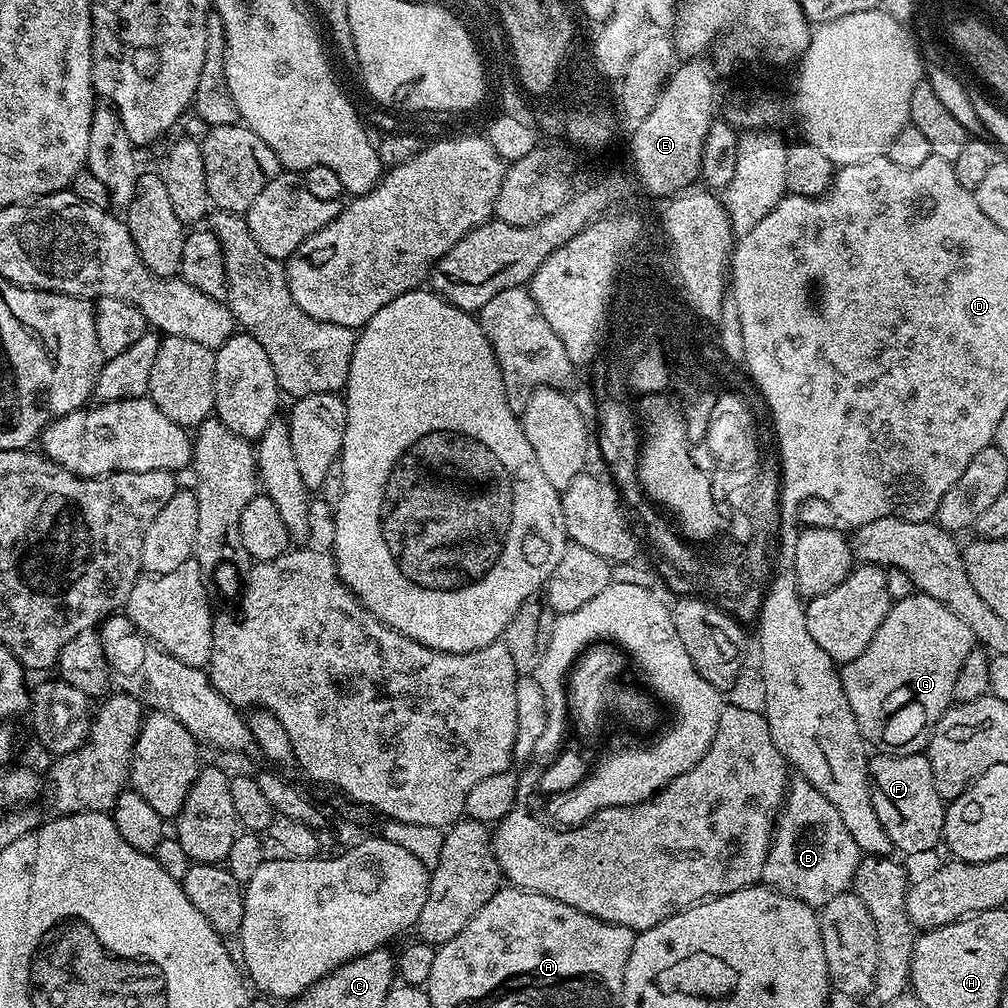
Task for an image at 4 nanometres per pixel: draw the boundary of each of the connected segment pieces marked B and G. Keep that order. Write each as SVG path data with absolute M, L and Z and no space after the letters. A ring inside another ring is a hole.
M793 779L784 794L784 807L776 817L761 881L775 892L798 898L798 902L806 902L806 906L819 910L830 898L838 898L838 894L852 888L861 859L858 842L850 838L850 830L846 830L842 818L838 818L838 810L834 810L810 782Z
M919 594L895 601L886 614L886 622L878 626L878 634L870 638L870 646L866 646L858 658L840 668L840 681L846 690L846 702L850 702L850 710L854 710L858 730L864 735L865 741L880 754L915 756L923 753L934 726L953 703L952 691L958 679L958 670L962 670L966 654L973 651L970 626L966 626L958 614L946 610L942 602Z

